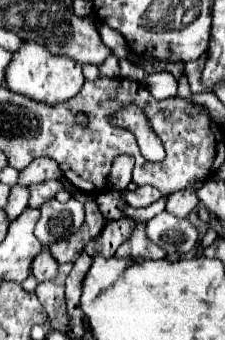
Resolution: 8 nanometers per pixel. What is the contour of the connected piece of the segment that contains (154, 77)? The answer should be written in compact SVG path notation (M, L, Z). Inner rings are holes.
M158 71L152 73L144 79L144 87L156 97L156 99L166 99L176 95L176 79L168 71Z

